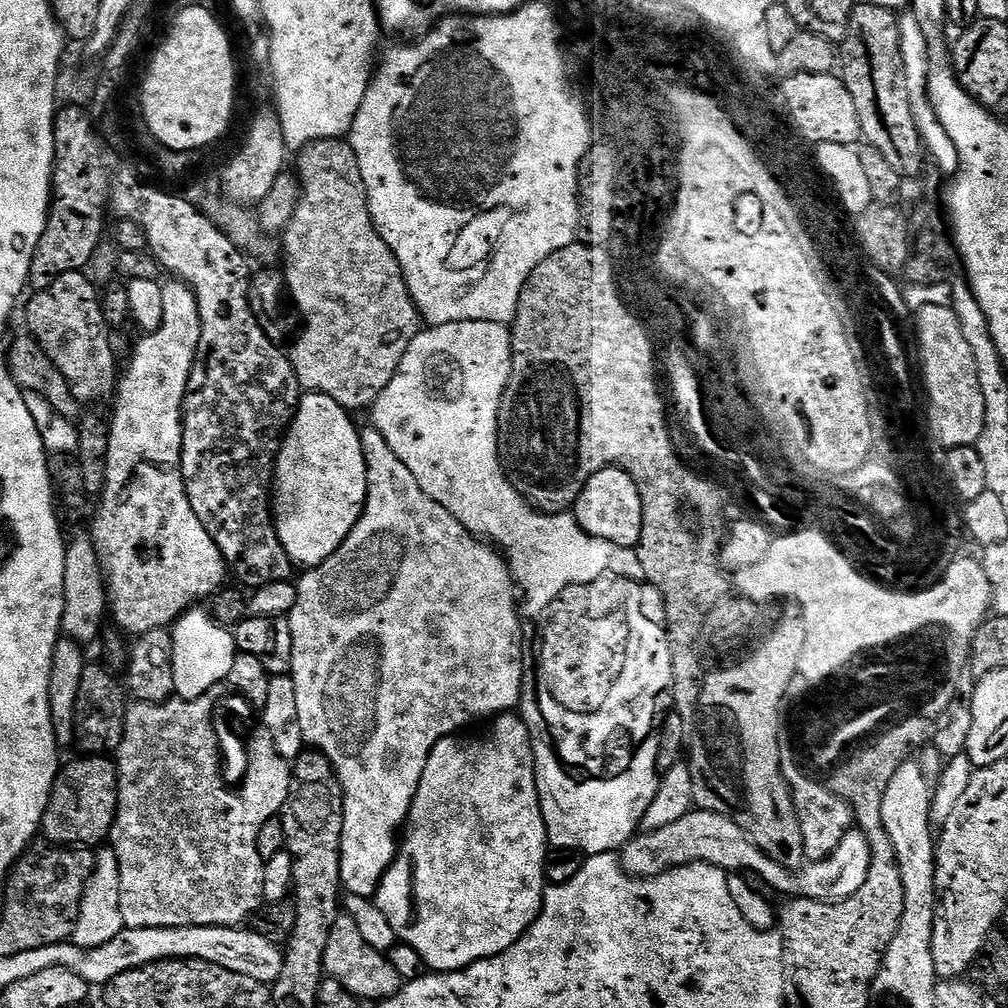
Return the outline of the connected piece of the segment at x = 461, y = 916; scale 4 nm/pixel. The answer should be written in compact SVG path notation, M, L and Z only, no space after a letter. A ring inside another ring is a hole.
M511 711L499 713L489 724L492 725L489 726L485 736L476 736L473 740L460 740L459 735L444 736L430 750L426 758L426 770L422 770L422 782L418 782L414 802L408 811L407 831L403 833L402 843L396 849L394 862L386 870L374 897L382 914L386 914L390 926L396 931L397 937L414 950L418 950L418 954L432 972L460 972L464 968L469 968L474 962L502 954L510 946L514 946L528 931L529 926L540 917L540 907L544 904L546 891L544 861L548 859L550 845L536 785L536 759L528 723L524 721L523 716Z

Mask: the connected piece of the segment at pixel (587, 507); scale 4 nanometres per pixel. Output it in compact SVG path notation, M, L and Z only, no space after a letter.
M613 466L594 473L578 494L574 515L586 534L594 538L606 538L606 542L614 542L614 546L636 548L642 538L644 515L640 491L634 478L621 468Z

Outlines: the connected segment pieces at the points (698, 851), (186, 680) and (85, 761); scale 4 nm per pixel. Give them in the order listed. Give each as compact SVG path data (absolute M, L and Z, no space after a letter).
M703 810L687 812L678 818L678 822L662 826L662 830L637 835L624 845L619 858L624 871L641 878L657 876L684 864L713 864L725 870L756 870L766 878L776 894L788 892L792 888L793 873L789 869L776 860L771 860L733 820Z
M193 606L171 625L174 642L174 690L181 700L196 700L207 696L221 683L227 681L230 670L234 670L237 654L235 635L213 618L211 611Z
M84 754L63 765L44 812L42 836L52 846L100 846L109 839L118 806L118 770L115 759L104 754Z

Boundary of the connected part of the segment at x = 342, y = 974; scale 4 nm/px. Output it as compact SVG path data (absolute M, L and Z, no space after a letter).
M347 914L340 915L330 930L330 942L326 942L324 955L324 971L331 979L346 986L346 990L350 990L350 994L354 994L361 1002L388 1000L391 996L397 996L402 987L398 970L394 970L387 955L362 940L357 923Z

